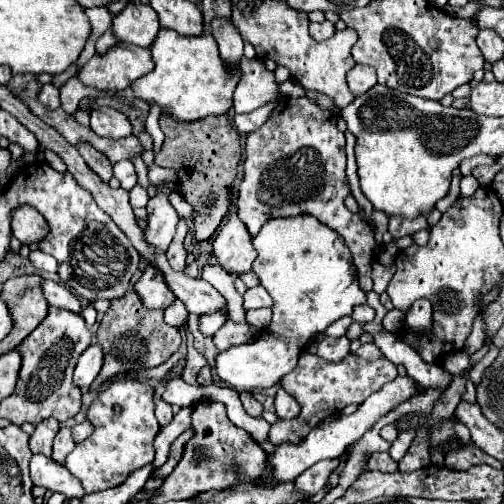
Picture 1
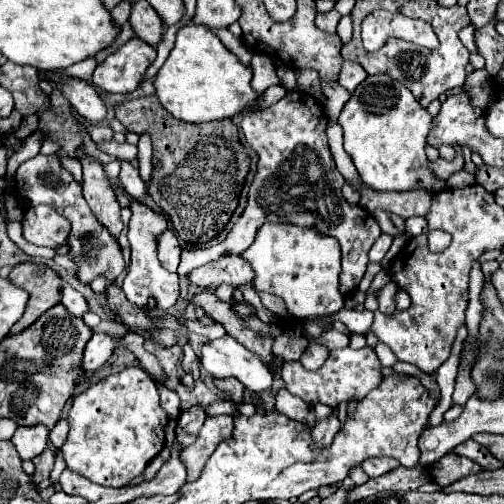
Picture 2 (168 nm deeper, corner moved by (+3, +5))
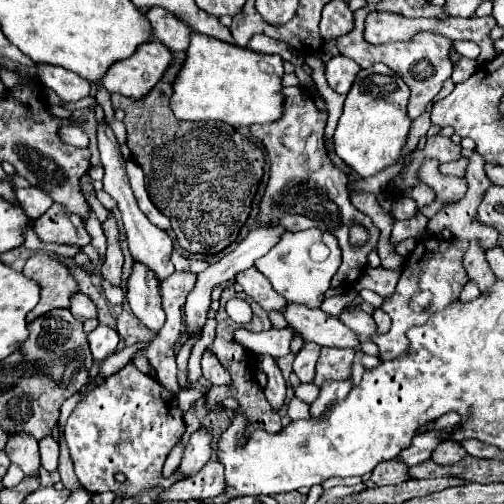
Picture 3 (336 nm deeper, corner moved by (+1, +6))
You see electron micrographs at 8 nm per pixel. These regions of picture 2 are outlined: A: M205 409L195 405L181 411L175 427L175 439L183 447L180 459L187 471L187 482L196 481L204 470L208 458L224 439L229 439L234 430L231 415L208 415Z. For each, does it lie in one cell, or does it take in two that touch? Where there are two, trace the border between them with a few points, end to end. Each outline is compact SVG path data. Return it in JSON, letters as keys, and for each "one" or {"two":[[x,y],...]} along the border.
{"A":{"two":[[206,417],[197,431],[196,438],[183,447]]}}

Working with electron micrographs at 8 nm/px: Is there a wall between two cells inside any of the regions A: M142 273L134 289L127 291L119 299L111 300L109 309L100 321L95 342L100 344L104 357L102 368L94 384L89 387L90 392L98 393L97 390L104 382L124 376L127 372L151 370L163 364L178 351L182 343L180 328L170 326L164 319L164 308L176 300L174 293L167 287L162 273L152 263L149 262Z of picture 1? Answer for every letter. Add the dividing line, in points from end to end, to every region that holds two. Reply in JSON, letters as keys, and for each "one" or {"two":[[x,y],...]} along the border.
{"A":{"two":[[134,289],[138,297],[148,307],[163,309]]}}

